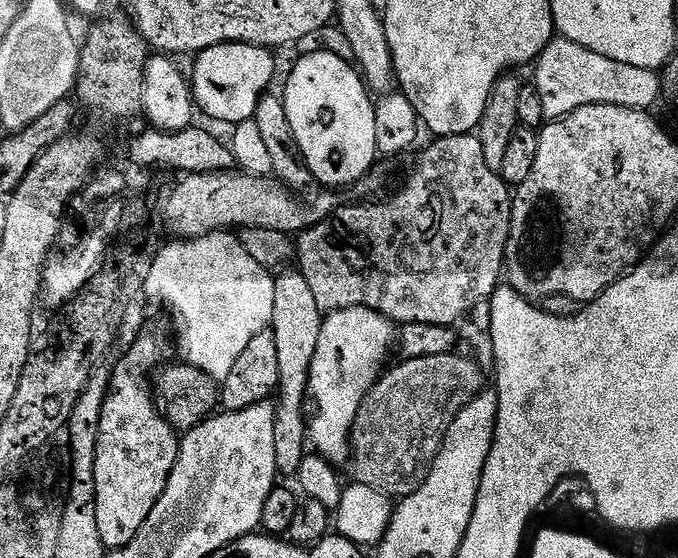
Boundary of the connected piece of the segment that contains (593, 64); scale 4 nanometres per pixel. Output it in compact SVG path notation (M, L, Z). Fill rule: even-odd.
M553 38L542 50L540 59L535 61L536 77L534 83L538 94L542 94L542 110L545 121L561 120L582 106L609 104L623 108L641 110L655 109L656 103L662 100L662 76L657 70L642 70L642 66L626 66L626 62L614 62L614 58L606 58L603 54L594 54L594 50L586 50L586 46L578 46L578 42L570 42L563 38Z

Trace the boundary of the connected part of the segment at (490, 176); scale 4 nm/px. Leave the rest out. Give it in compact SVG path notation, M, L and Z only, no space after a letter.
M479 135L466 136L441 136L431 141L432 148L428 148L416 160L408 181L401 186L400 192L396 192L385 204L360 204L357 208L344 208L332 213L327 220L311 225L299 233L294 240L294 260L298 265L298 271L304 275L314 298L318 301L320 311L327 314L346 310L347 308L369 308L387 320L397 325L413 324L414 322L430 322L434 326L459 325L459 320L469 315L478 302L488 300L492 293L502 284L502 273L505 271L504 255L510 238L510 222L512 221L513 193L509 185L504 183L499 172L490 170L485 156L482 154L482 142Z

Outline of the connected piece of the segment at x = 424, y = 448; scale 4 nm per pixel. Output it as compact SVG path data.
M447 352L438 354L438 358L401 359L397 368L389 367L376 381L366 394L352 427L350 469L356 475L353 476L355 483L370 486L370 490L378 490L378 494L389 498L403 498L414 494L414 490L426 482L454 418L486 388L483 370L460 355Z

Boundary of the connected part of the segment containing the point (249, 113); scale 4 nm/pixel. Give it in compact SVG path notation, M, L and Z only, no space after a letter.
M219 44L210 46L205 52L195 57L196 65L190 68L190 83L192 94L201 113L213 116L221 120L227 126L235 126L253 119L256 115L258 102L269 91L272 79L276 76L276 60L271 51L266 48L259 48L253 44Z

